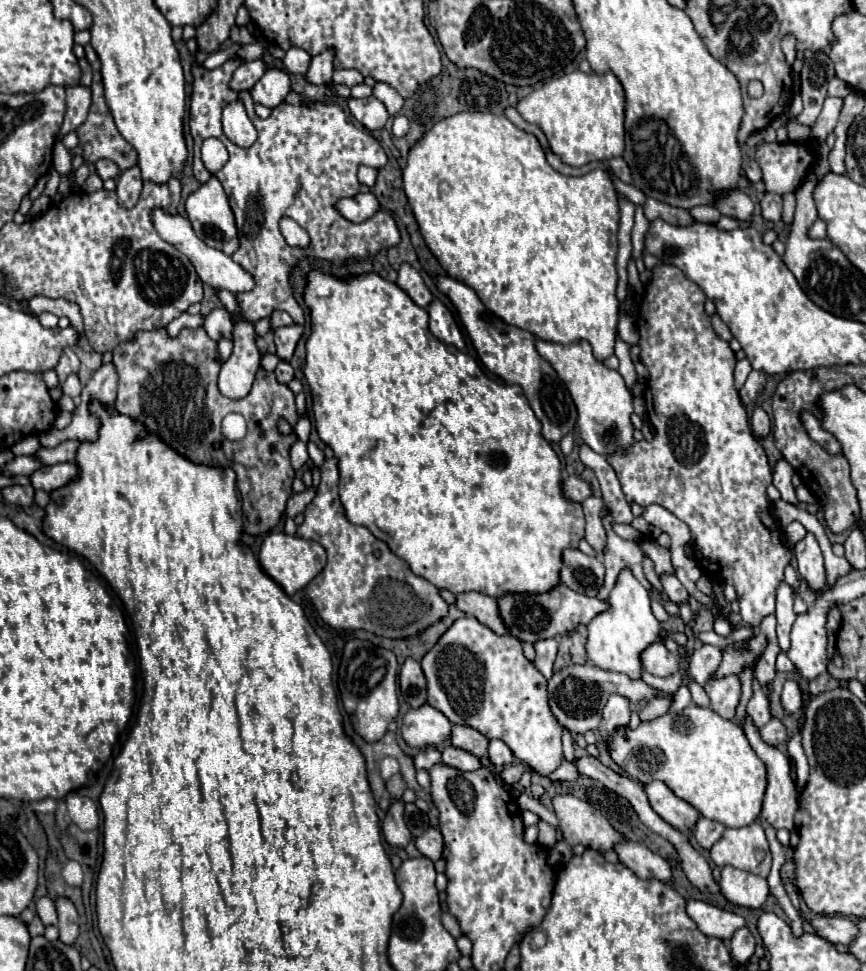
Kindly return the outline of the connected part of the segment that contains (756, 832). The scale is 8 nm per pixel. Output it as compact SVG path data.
M754 822L748 828L726 828L722 838L710 848L710 856L716 866L736 866L758 874L768 876L772 856L764 828Z

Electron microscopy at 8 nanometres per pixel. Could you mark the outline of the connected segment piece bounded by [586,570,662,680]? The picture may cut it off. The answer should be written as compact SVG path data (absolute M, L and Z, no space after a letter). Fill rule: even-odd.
M622 570L618 576L618 582L608 598L610 610L602 612L588 624L588 644L586 644L586 658L600 670L614 670L630 676L632 680L638 680L644 672L642 666L642 652L658 642L662 626L652 614L650 608L650 596L646 588L632 576L630 570Z

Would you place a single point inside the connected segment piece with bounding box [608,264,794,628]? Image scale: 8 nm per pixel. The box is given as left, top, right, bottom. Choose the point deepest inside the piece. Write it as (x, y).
(704, 465)

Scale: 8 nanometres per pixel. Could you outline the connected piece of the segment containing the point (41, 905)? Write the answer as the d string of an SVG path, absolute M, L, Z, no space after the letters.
M40 898L36 902L36 912L38 912L44 926L50 926L50 924L58 922L58 912L56 912L56 906L50 898Z

